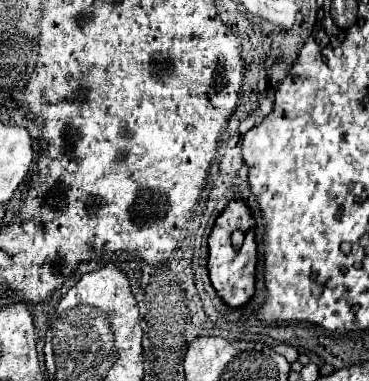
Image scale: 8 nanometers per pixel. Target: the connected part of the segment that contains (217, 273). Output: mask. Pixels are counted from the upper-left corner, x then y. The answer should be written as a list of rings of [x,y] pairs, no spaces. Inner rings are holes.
[[[231,200],[221,216],[217,218],[213,232],[209,236],[209,278],[217,294],[223,298],[223,302],[231,308],[245,306],[249,298],[255,292],[255,268],[257,268],[257,240],[255,240],[255,218],[251,208],[243,200]],[[235,228],[241,228],[245,232],[243,246],[235,252],[231,244],[231,232]]]

